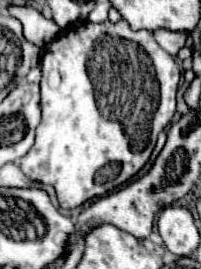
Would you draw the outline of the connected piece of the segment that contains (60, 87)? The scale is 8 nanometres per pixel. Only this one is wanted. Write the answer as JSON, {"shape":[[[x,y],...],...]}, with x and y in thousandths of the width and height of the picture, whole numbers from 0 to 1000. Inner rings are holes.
{"shape":[[[632,78],[552,86],[413,86],[373,108],[453,115],[343,115],[333,130],[264,152],[204,219],[204,457],[184,472],[184,509],[164,554],[95,599],[104,636],[224,688],[254,688],[284,710],[294,762],[313,777],[403,770],[413,755],[512,732],[582,695],[602,695],[642,658],[662,658],[751,584],[781,502],[871,428],[871,353],[900,294],[891,242],[871,212],[791,175],[761,123],[662,115]],[[522,435],[592,435],[642,450],[642,517],[612,494],[612,472],[582,450]]]}

